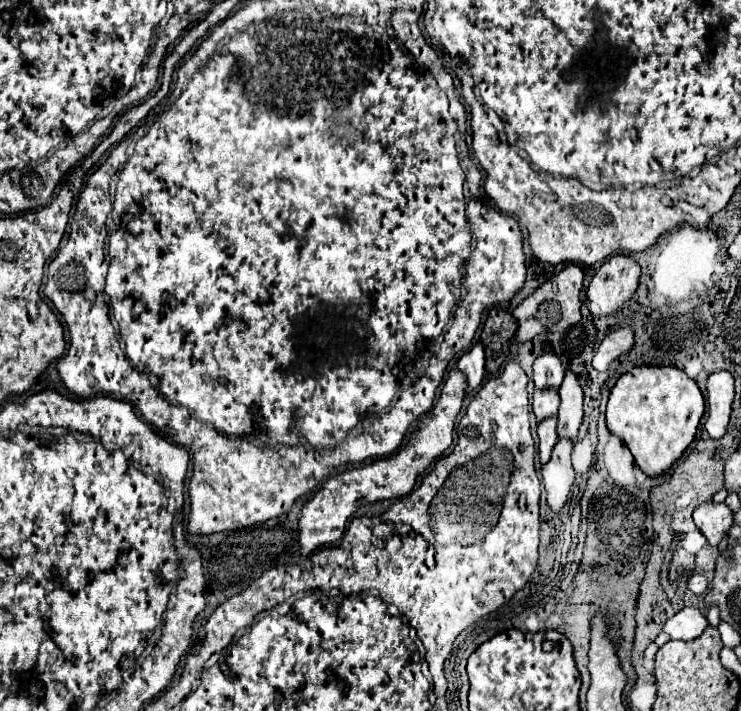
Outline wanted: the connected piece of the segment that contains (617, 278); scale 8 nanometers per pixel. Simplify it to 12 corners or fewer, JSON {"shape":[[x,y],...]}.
{"shape":[[630,254],[608,258],[594,274],[586,304],[606,316],[630,300],[640,266]]}

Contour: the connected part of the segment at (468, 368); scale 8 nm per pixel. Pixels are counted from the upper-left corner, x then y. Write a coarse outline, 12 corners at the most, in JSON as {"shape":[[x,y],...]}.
{"shape":[[478,342],[464,352],[458,368],[468,376],[468,392],[486,376],[486,352]]}

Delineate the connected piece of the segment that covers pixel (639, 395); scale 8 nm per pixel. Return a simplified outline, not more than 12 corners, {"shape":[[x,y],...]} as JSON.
{"shape":[[636,366],[606,426],[656,476],[694,440],[704,396],[676,366]]}

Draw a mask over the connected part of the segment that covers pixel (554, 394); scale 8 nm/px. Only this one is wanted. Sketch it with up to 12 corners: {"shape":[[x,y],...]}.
{"shape":[[556,388],[534,390],[532,410],[538,422],[556,416]]}

